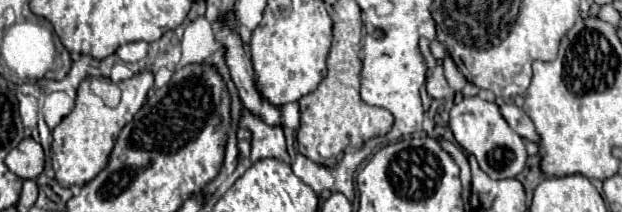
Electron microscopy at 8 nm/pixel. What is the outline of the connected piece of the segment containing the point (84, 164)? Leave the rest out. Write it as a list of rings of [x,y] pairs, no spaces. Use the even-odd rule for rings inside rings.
[[[142,70],[136,76],[118,82],[122,90],[122,100],[116,108],[106,106],[92,90],[90,90],[90,78],[86,78],[76,96],[74,110],[52,130],[52,168],[56,172],[56,180],[60,186],[68,188],[72,184],[84,186],[90,182],[106,164],[110,158],[110,152],[116,144],[116,138],[120,130],[134,118],[134,114],[142,108],[148,90],[154,86],[154,76],[150,70]]]

